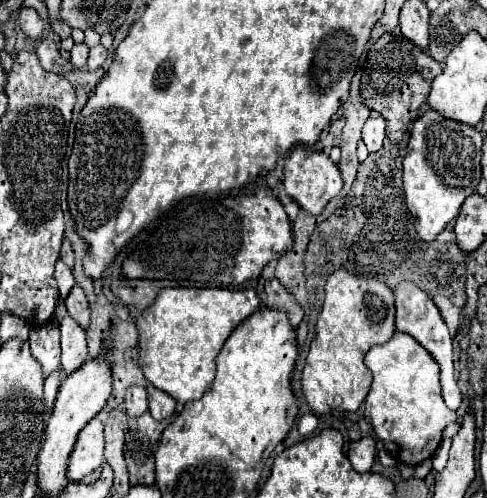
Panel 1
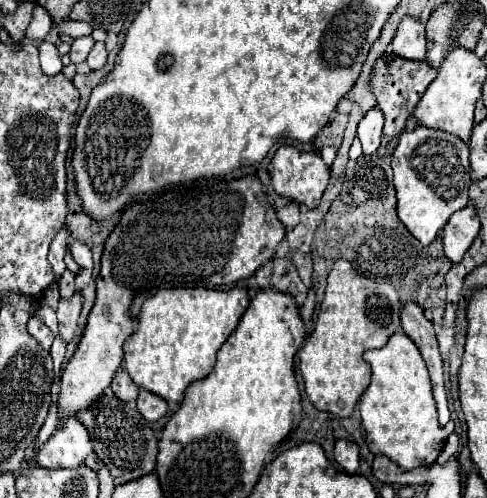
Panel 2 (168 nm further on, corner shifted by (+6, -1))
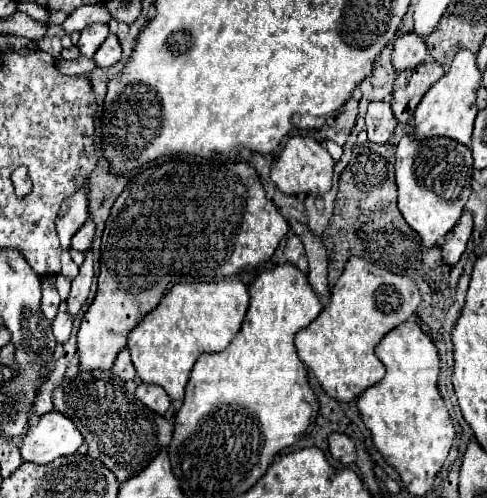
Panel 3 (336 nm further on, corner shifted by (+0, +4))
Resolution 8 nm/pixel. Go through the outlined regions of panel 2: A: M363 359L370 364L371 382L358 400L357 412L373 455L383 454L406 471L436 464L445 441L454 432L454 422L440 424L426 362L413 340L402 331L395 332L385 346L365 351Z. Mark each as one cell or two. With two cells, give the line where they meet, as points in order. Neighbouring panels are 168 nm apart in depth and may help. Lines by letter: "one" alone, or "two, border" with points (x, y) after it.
A: one

